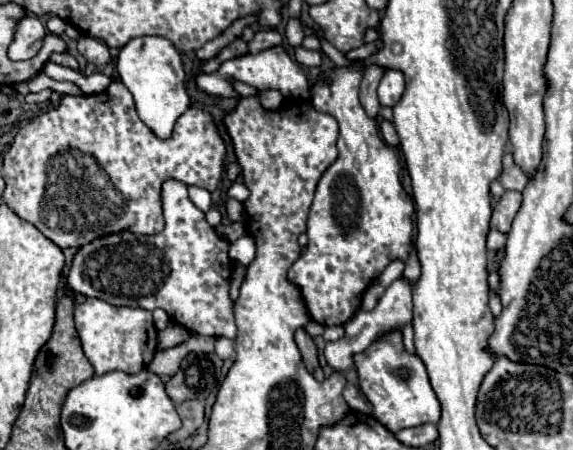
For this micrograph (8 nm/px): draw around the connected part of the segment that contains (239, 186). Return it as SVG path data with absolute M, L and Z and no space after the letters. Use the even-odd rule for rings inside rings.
M235 181L235 183L227 189L227 195L233 197L233 199L237 199L237 201L245 201L245 199L249 197L249 191L247 191L247 187L245 187L241 181Z

